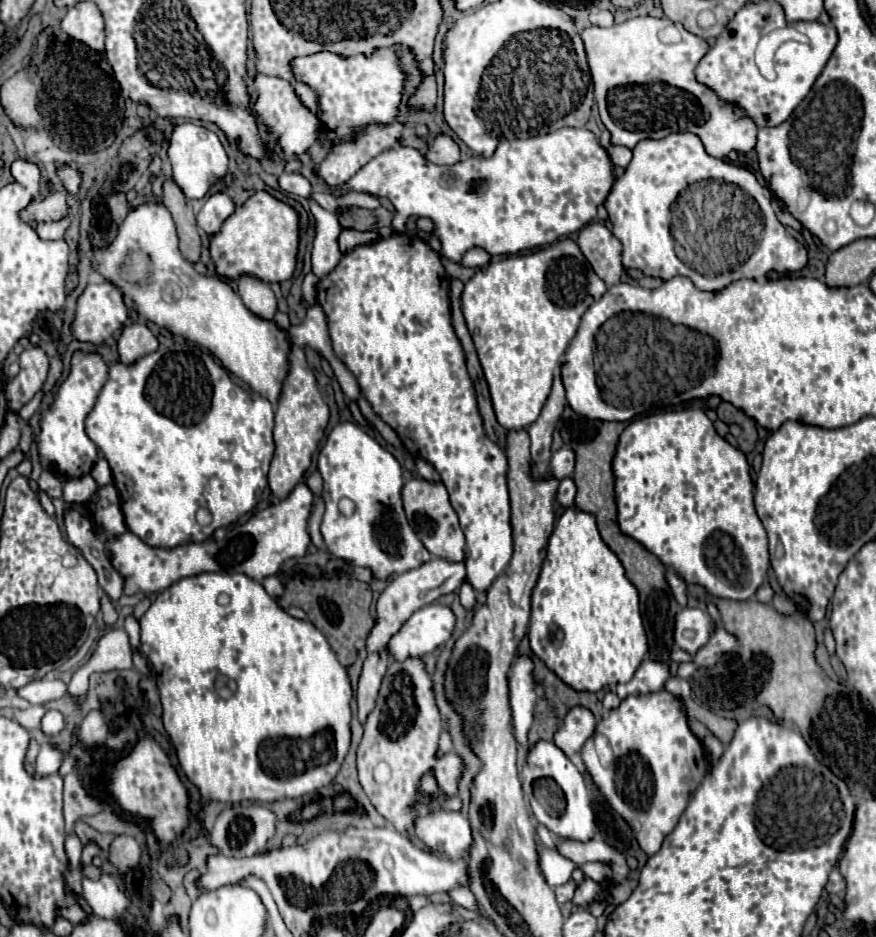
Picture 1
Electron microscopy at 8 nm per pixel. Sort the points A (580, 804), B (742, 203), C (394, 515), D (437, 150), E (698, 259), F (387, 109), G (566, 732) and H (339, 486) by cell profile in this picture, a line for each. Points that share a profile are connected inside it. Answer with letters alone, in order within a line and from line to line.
A
B E
C H
D
F
G

